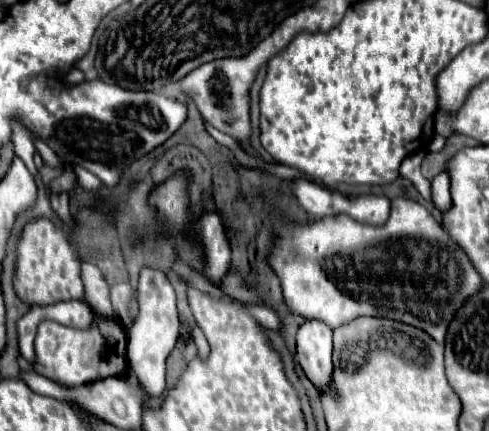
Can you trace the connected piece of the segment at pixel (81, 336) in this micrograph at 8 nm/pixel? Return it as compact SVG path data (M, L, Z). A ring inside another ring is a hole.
M95 314L95 320L89 330L73 330L57 322L45 320L39 324L35 338L35 352L37 352L35 370L49 380L69 386L79 386L109 376L121 376L123 370L127 368L125 342L127 342L125 330L113 322L105 322L99 314ZM65 376L67 382L63 382Z

